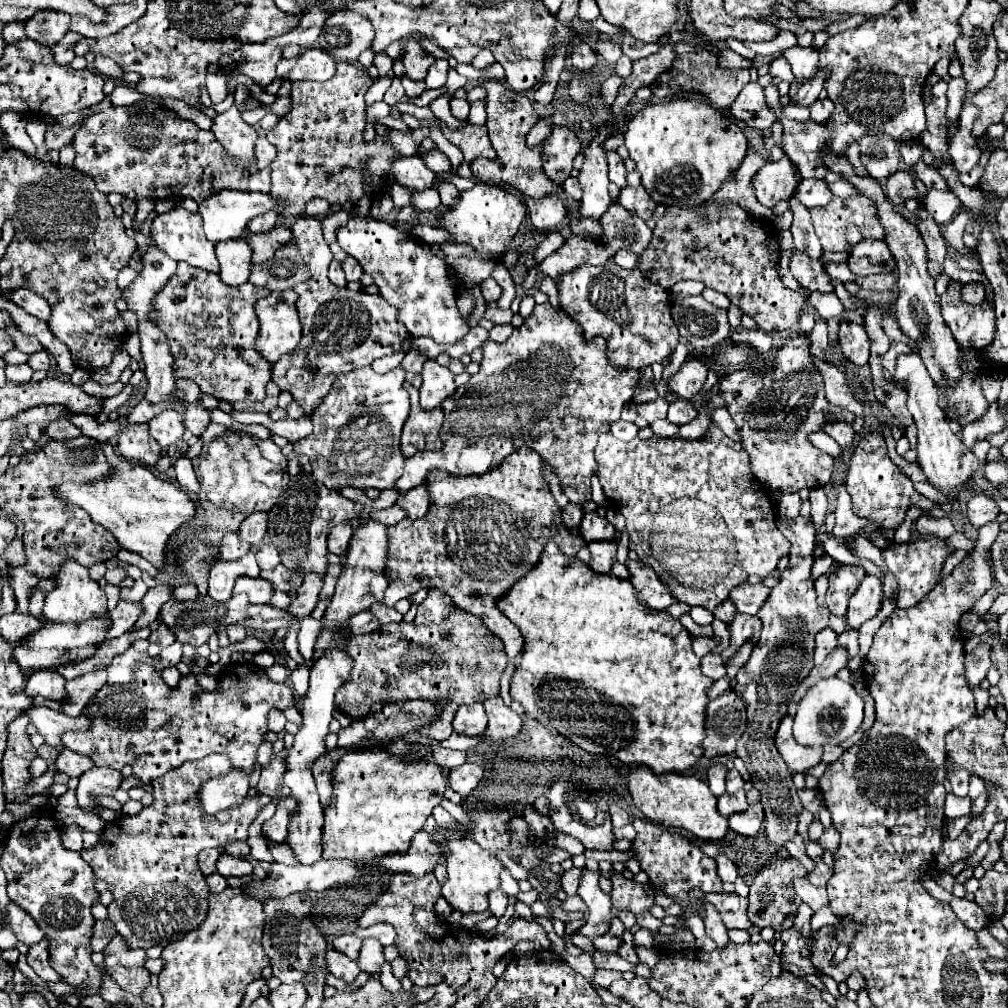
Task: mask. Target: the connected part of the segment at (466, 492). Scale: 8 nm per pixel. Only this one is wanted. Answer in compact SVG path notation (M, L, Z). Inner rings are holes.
M522 446L500 466L482 476L454 478L448 472L430 470L426 478L432 496L430 512L422 520L412 522L412 530L402 538L400 532L404 530L400 530L400 526L398 530L394 530L394 526L390 528L386 574L392 578L392 584L384 592L384 602L396 604L418 590L444 588L453 602L482 618L484 624L504 640L506 654L514 660L524 644L522 634L498 610L496 598L504 594L500 590L510 588L510 582L524 576L522 566L512 568L512 564L522 564L522 554L528 554L528 572L538 562L546 544L544 506L554 506L554 496L544 482L542 464L544 460L538 452Z

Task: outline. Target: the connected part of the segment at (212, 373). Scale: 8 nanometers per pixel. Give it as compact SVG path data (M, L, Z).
M178 262L176 274L168 280L162 292L156 296L154 318L164 330L170 346L170 354L174 358L174 376L176 380L188 378L200 386L204 394L212 394L218 400L238 402L238 400L264 400L266 384L272 376L272 366L268 360L262 360L254 350L254 342L258 338L258 318L254 314L254 302L262 296L268 296L266 288L256 288L250 282L242 286L222 284L220 276L214 272L202 272L200 268Z

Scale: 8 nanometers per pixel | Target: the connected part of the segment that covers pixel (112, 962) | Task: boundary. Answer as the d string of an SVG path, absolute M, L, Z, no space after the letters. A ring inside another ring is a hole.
M116 934L104 950L106 972L112 974L114 982L134 996L140 996L150 984L150 974L144 968L144 950L130 950L126 940Z

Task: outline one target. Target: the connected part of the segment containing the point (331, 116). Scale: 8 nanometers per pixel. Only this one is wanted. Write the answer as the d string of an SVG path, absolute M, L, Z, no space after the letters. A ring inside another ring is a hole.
M344 62L338 64L336 76L330 78L330 80L326 80L326 82L294 82L294 84L292 84L292 110L290 110L286 116L282 116L282 118L278 120L278 124L276 124L272 130L266 132L266 138L268 138L268 140L276 146L276 150L278 150L278 156L276 156L274 162L270 164L270 168L272 168L272 190L270 190L270 194L276 196L276 198L284 198L284 200L288 202L286 216L300 216L300 208L302 208L310 198L324 198L324 200L330 202L330 204L346 204L346 202L352 202L352 204L356 206L364 194L382 196L382 194L386 192L386 182L389 180L388 173L391 166L390 162L396 160L396 158L402 158L402 156L414 156L414 154L418 152L418 144L416 144L414 136L412 136L412 134L406 134L406 132L390 132L388 136L376 136L372 142L366 142L366 140L364 140L364 130L366 130L366 104L364 104L364 94L366 94L366 90L368 90L370 86L372 86L372 80L370 80L366 68L356 68L356 66L344 64ZM364 176L370 178L368 184L364 182Z

